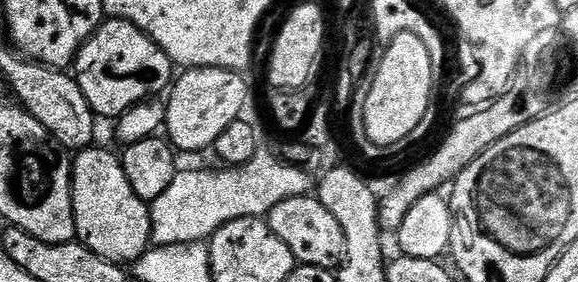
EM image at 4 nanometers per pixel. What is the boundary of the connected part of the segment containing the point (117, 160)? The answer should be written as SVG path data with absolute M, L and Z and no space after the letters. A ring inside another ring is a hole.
M92 145L86 151L78 152L71 164L71 196L75 214L75 234L78 242L87 244L97 257L108 259L120 265L134 264L135 260L152 246L151 242L151 208L137 193L125 177L123 160L111 151L102 151L99 145Z

